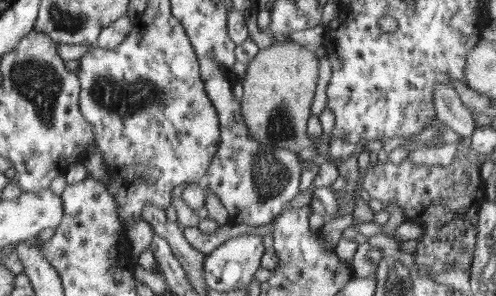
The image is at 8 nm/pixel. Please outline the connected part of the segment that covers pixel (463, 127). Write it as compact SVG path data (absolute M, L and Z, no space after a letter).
M436 83L434 110L436 117L458 135L464 138L472 136L476 128L472 120L473 113L462 103L458 92L450 84Z

